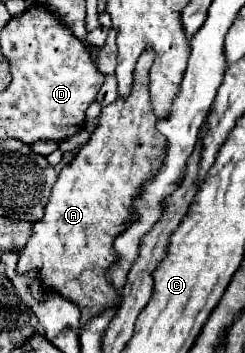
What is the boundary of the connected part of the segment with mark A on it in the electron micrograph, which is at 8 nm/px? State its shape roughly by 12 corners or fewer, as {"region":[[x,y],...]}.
{"region":[[147,83],[101,109],[61,169],[17,271],[111,307],[113,239],[161,163]]}

